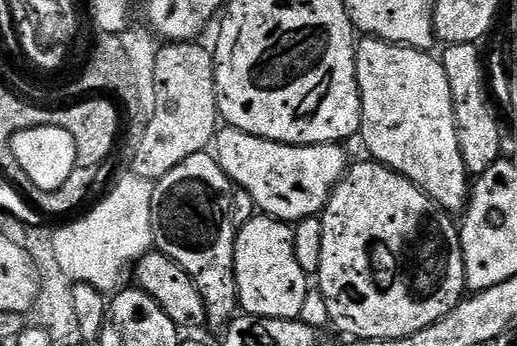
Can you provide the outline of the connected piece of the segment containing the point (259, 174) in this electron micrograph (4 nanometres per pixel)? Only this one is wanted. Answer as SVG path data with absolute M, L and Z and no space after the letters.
M229 125L223 126L215 134L212 144L213 154L231 184L246 191L261 214L291 225L298 224L301 219L321 216L326 210L338 182L348 170L344 148L336 143L317 143L311 147L277 143Z

